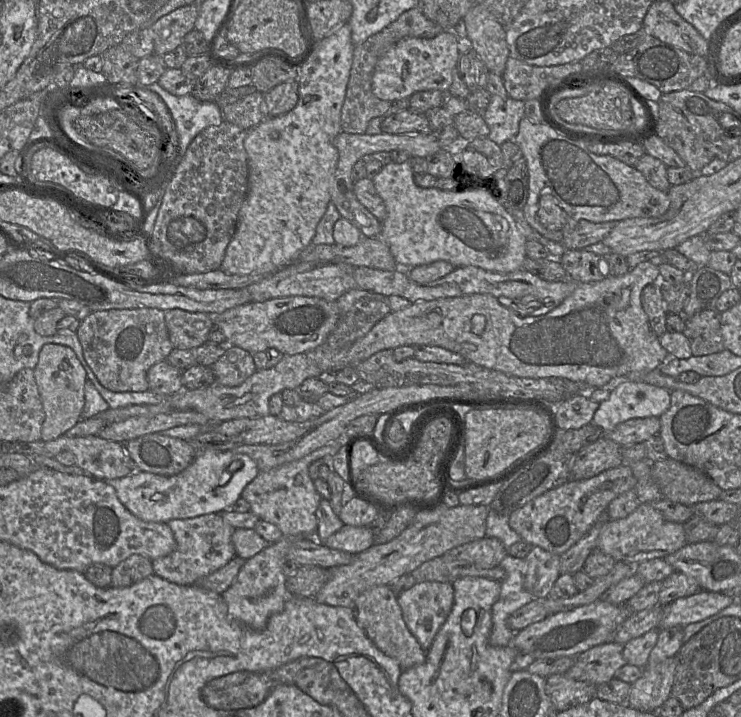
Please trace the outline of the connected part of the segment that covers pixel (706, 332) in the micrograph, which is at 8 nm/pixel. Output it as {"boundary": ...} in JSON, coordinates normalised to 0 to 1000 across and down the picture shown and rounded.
{"boundary":[[[949,432],[924,446],[922,466],[930,476],[935,497],[951,497],[978,488],[972,438],[964,432]]]}

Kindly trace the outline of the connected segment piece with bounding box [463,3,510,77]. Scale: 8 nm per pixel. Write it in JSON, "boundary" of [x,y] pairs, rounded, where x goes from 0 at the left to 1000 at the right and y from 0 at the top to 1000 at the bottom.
{"boundary":[[[644,4],[626,22],[630,59],[661,102],[677,107],[688,78],[680,38],[652,7]]]}

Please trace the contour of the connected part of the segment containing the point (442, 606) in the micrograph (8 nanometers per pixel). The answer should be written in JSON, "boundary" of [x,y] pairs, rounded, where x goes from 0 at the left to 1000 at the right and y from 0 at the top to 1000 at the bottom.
{"boundary":[[[565,812],[536,831],[543,861],[553,881],[576,908],[609,854],[610,813]]]}

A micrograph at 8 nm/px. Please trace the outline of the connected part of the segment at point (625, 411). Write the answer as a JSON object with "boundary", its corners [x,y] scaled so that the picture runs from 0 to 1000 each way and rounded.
{"boundary":[[[838,529],[823,538],[822,554],[810,561],[799,590],[823,601],[850,584],[891,583],[904,568],[904,547],[869,533]]]}

